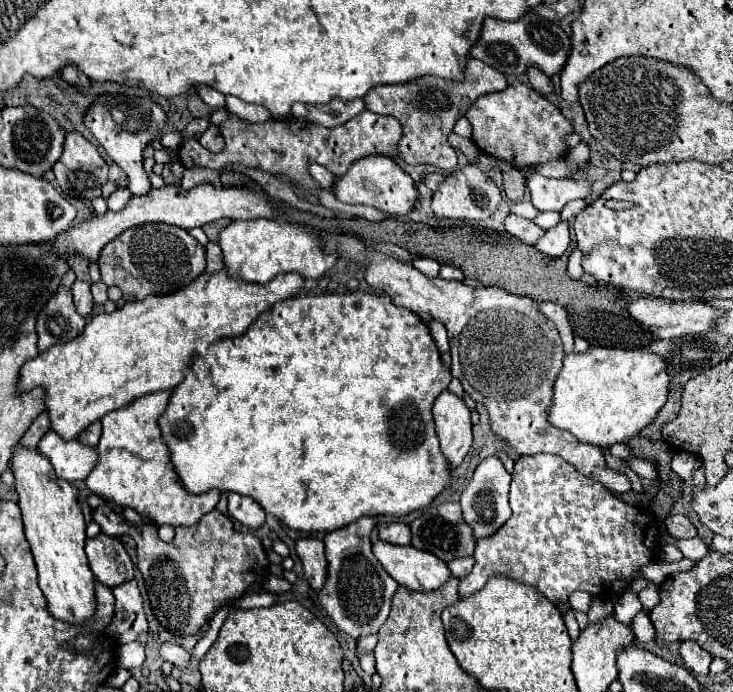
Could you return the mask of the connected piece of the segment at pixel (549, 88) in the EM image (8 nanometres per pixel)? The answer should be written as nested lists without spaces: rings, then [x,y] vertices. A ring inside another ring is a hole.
[[[532,66],[532,70],[528,70],[526,76],[528,76],[530,86],[532,86],[536,92],[540,92],[542,96],[548,96],[548,94],[554,92],[554,84],[552,84],[552,80],[550,80],[540,68]]]

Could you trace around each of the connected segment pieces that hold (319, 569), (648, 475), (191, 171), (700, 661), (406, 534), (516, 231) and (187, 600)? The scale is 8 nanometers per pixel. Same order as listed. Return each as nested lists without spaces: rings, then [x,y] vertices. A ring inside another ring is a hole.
[[[302,538],[296,542],[296,552],[304,566],[304,576],[314,590],[322,590],[326,582],[326,556],[324,556],[324,542],[318,538]]]
[[[628,458],[628,464],[630,464],[630,468],[632,468],[640,478],[656,480],[656,476],[658,476],[658,472],[656,472],[656,468],[654,468],[652,462],[646,462],[646,460],[642,460],[642,458]]]
[[[186,168],[180,186],[186,188],[186,190],[190,190],[190,188],[196,188],[200,184],[214,184],[212,176],[218,178],[218,172],[212,172],[208,168]]]
[[[684,640],[680,642],[680,658],[684,662],[684,668],[688,668],[692,674],[696,676],[706,676],[708,674],[708,666],[712,662],[712,656],[702,650],[696,642],[692,640]]]
[[[384,522],[378,524],[378,538],[390,544],[406,546],[410,544],[410,528],[402,522]]]
[[[508,214],[508,216],[506,216],[504,228],[506,228],[508,234],[516,236],[516,238],[522,240],[524,244],[536,244],[538,238],[544,234],[544,230],[538,228],[536,224],[532,224],[530,220],[520,218],[520,216],[514,216],[514,214]]]
[[[106,504],[92,508],[92,520],[108,536],[128,534],[136,540],[138,568],[146,582],[150,606],[160,626],[174,636],[198,634],[222,604],[242,596],[252,584],[264,584],[270,576],[262,540],[254,534],[234,532],[232,520],[218,510],[204,514],[194,526],[178,526],[172,542],[158,538],[156,524],[134,526]]]

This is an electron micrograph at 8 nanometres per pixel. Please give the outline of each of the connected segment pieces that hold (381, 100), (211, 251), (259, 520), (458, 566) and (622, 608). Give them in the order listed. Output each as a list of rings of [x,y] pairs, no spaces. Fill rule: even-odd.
[[[466,60],[464,68],[464,80],[444,80],[438,76],[420,76],[416,80],[404,82],[404,84],[388,84],[388,86],[374,86],[366,96],[364,104],[366,110],[394,116],[402,124],[402,138],[396,146],[398,160],[404,160],[412,166],[416,164],[430,164],[444,172],[452,172],[456,168],[456,150],[448,144],[448,136],[452,134],[452,128],[458,118],[466,114],[466,110],[476,102],[476,98],[498,92],[508,86],[504,74],[494,70],[492,66],[486,66],[480,60]]]
[[[208,242],[206,246],[206,272],[208,274],[222,270],[222,254],[218,254],[218,250],[220,250],[218,244]]]
[[[228,494],[228,514],[248,528],[262,526],[264,518],[266,518],[260,504],[256,504],[252,498],[240,496],[240,494]]]
[[[458,558],[458,560],[452,560],[448,562],[448,568],[452,570],[452,574],[456,578],[464,578],[472,572],[472,566],[474,566],[474,558]]]
[[[626,588],[620,596],[614,598],[614,614],[620,622],[630,624],[632,618],[642,610],[642,604],[638,596],[632,592],[632,588]]]

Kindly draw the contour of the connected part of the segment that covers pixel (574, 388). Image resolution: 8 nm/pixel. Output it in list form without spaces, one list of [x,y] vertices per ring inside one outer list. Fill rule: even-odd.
[[[592,346],[584,354],[568,354],[564,358],[564,366],[554,384],[554,400],[548,412],[548,420],[570,434],[574,434],[580,442],[596,444],[600,448],[608,448],[616,442],[626,442],[636,436],[646,424],[654,420],[660,408],[668,400],[670,392],[670,374],[666,372],[666,362],[648,350],[624,350],[624,348],[604,348]]]

